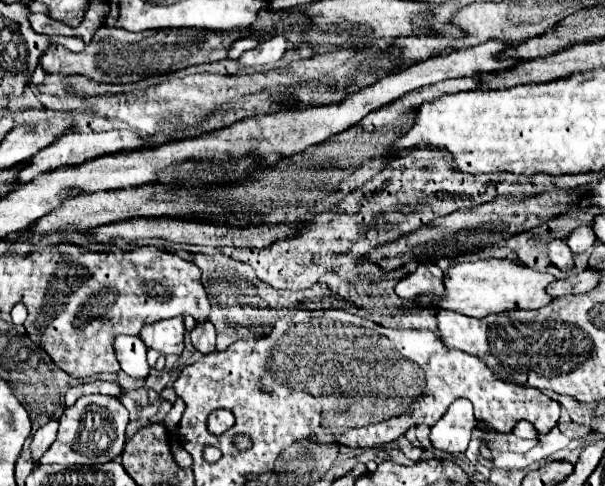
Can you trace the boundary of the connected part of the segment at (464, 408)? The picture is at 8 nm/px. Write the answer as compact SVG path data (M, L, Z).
M455 400L443 418L431 426L431 444L437 450L449 454L461 454L467 450L471 432L475 428L475 416L469 400Z

